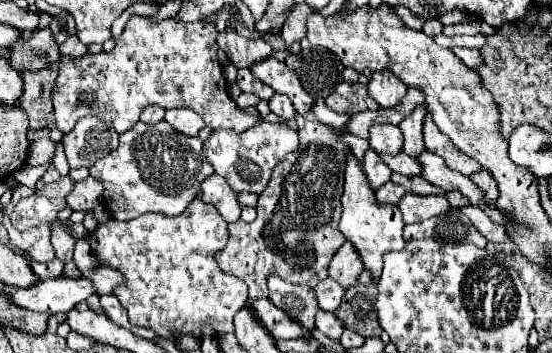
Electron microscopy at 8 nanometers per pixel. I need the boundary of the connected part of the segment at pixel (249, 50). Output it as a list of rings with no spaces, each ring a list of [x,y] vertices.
[[[230,25],[224,31],[224,37],[218,39],[218,47],[238,69],[254,65],[256,61],[264,61],[264,57],[272,55],[272,47],[264,39],[246,39],[238,35],[236,29]]]

